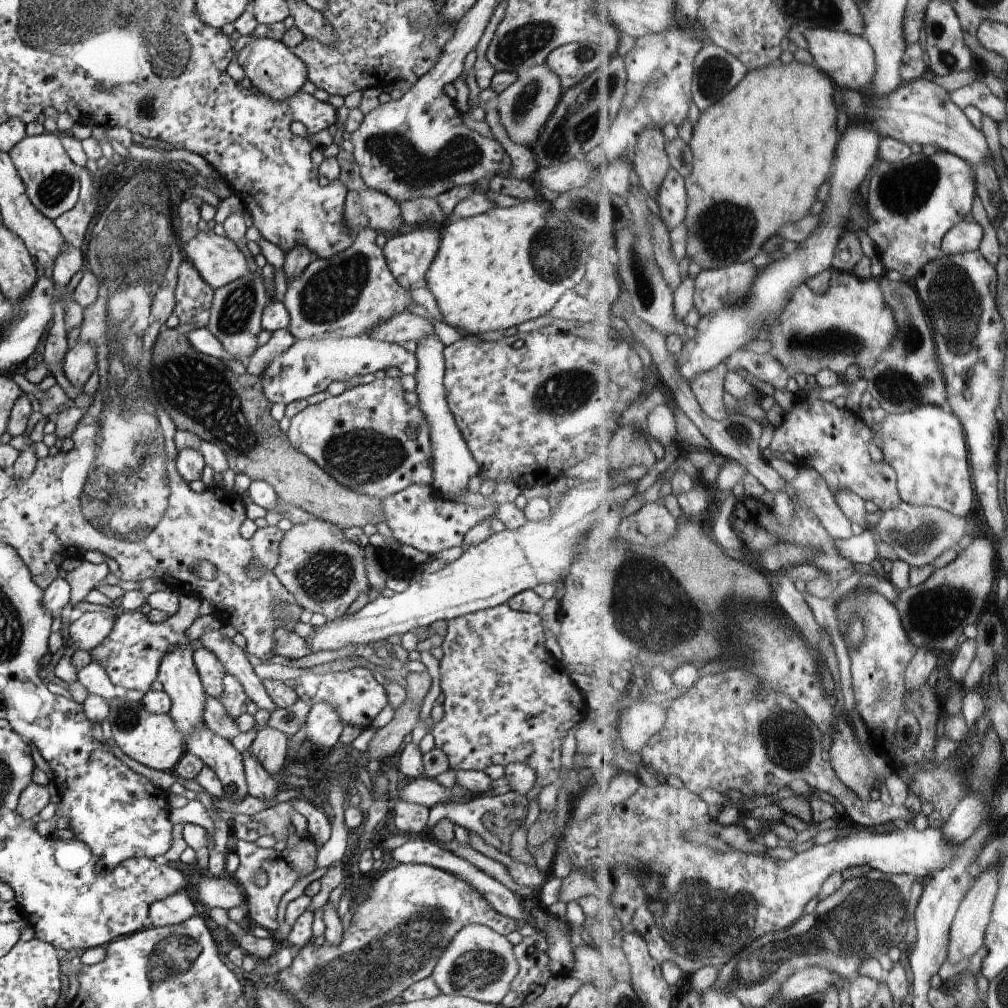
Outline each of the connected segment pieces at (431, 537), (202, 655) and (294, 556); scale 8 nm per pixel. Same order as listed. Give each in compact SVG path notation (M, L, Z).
M410 486L401 492L394 493L382 504L387 524L392 530L392 536L402 545L412 546L428 556L435 555L452 547L462 547L464 536L481 520L494 515L498 508L496 502L488 506L470 506L468 504L450 501L441 495L439 490L428 486Z
M201 646L194 650L193 662L204 691L219 700L224 691L222 680L227 676L220 660L210 650Z
M317 517L284 532L278 546L278 564L273 572L284 589L294 596L298 606L320 613L328 620L345 615L352 602L371 587L366 576L364 547L348 540L344 529Z

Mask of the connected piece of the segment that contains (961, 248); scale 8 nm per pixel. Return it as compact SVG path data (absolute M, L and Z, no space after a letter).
M965 222L958 224L944 240L943 248L946 254L962 254L978 250L986 238L986 228L980 222Z

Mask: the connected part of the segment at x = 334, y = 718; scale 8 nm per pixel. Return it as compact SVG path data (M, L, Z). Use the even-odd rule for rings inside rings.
M320 702L311 706L304 722L306 725L305 741L310 742L316 750L324 747L336 748L338 739L345 726L338 716L338 712L330 706Z

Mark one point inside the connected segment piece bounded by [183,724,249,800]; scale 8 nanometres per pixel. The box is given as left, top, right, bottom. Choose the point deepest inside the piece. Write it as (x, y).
(216, 752)

